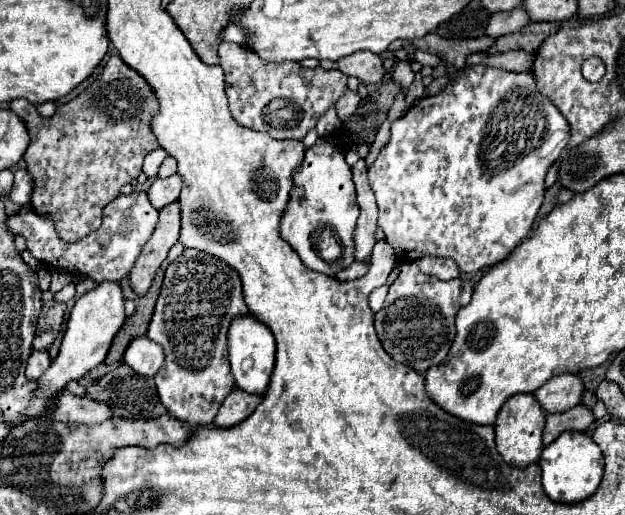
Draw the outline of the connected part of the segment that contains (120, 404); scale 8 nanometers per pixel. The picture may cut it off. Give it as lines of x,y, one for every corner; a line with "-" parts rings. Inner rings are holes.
126,365
110,371
86,391
90,399
110,403
118,417
152,419
166,413
166,407
156,395
154,379
140,377

